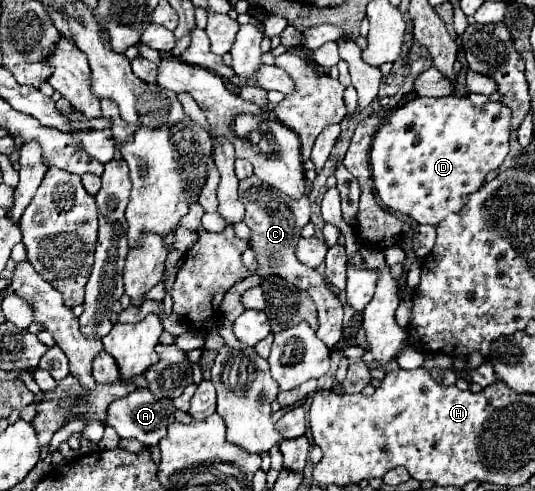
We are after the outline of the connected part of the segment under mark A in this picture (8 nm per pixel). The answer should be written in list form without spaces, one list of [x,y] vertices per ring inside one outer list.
[[[136,389],[132,395],[112,403],[112,409],[108,409],[108,425],[114,427],[122,439],[138,439],[144,445],[158,445],[166,435],[166,427],[174,419],[174,411],[176,407],[170,399],[158,399],[148,389]]]

